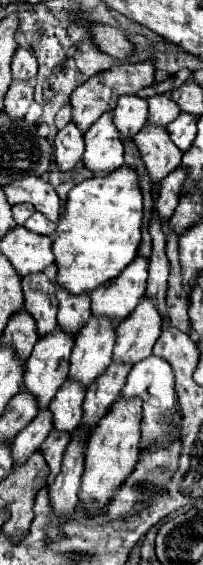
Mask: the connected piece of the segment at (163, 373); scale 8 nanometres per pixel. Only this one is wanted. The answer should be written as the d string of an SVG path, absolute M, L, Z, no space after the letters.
M149 356L147 360L141 360L135 364L127 376L127 384L121 392L123 398L141 398L143 410L141 410L141 440L139 440L139 452L149 450L151 444L157 444L159 448L171 446L179 432L173 426L173 418L177 416L177 394L175 394L175 376L171 372L171 366L165 360L159 360L155 356Z

